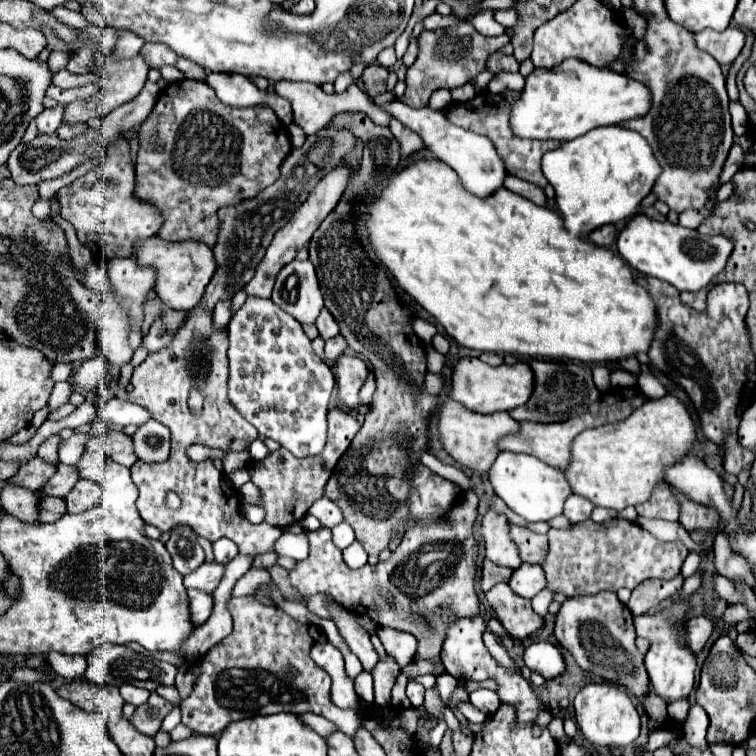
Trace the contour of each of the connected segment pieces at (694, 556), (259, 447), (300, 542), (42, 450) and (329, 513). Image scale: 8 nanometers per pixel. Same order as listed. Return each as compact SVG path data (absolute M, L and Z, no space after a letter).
M690 551L681 568L683 577L687 578L694 574L699 567L700 561L701 558L699 553Z
M255 439L255 441L249 445L249 455L251 455L255 461L261 461L261 459L265 459L265 457L269 455L269 449L265 447L263 441Z
M283 533L275 543L275 553L293 557L297 561L309 555L309 541L305 533Z
M53 435L53 437L45 439L45 443L39 445L37 457L47 459L47 461L51 461L53 465L57 465L57 447L59 447L59 443L61 443L61 437L59 437L59 435Z
M329 497L317 499L317 501L311 505L309 513L315 515L315 517L321 521L321 525L325 525L325 527L335 527L335 525L339 525L339 523L343 521L341 509L339 509L337 503L331 501Z

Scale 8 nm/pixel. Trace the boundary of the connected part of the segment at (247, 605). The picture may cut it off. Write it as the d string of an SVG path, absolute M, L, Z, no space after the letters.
M255 595L235 597L229 601L227 607L233 617L233 631L229 637L211 647L201 659L193 663L195 667L199 667L199 677L195 679L191 695L185 699L185 711L183 703L179 705L183 725L191 727L191 731L199 735L217 735L229 723L241 721L245 717L273 715L281 711L301 715L311 711L333 721L343 733L353 737L355 731L361 727L361 719L353 711L343 711L331 703L331 677L309 657L313 639L307 633L307 625L291 619L285 611L281 611L275 605L263 605Z

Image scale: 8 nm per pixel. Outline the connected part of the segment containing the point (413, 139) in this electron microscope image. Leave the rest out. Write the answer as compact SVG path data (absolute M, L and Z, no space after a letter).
M391 119L391 125L389 125L393 137L399 141L399 147L401 147L401 157L407 159L409 155L425 149L425 143L419 135L415 135L411 129L407 129L405 125L401 125L397 119Z

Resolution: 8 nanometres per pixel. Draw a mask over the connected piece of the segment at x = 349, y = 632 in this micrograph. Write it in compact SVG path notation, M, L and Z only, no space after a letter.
M337 601L327 603L327 609L331 613L333 623L337 625L339 635L345 639L349 649L359 657L359 661L363 663L363 669L371 671L375 667L375 663L379 661L379 657L369 641L369 633L355 621L355 613L347 611Z

